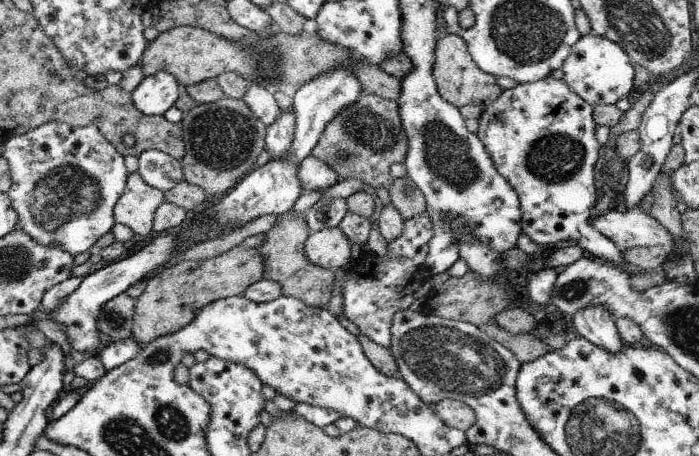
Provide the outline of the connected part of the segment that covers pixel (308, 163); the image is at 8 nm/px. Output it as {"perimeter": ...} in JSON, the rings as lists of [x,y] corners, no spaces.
{"perimeter":[[[312,154],[299,162],[296,168],[296,176],[298,177],[301,193],[319,190],[323,192],[339,180],[333,168],[329,168],[329,164],[321,162],[319,158]]]}

